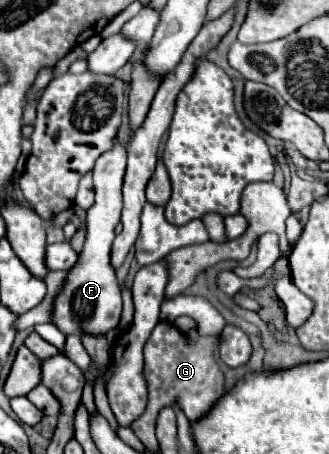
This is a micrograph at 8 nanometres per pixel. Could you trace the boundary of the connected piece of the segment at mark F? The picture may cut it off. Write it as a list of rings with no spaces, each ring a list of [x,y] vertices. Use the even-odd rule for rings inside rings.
[[[115,144],[113,150],[105,152],[93,170],[95,182],[95,206],[87,210],[87,230],[83,250],[79,254],[77,264],[69,270],[67,282],[55,298],[55,310],[51,310],[55,318],[55,326],[67,334],[107,334],[119,324],[121,318],[121,288],[115,276],[115,270],[109,264],[109,250],[115,238],[115,226],[119,224],[121,210],[123,210],[123,176],[125,176],[125,162],[127,152],[121,144]]]

